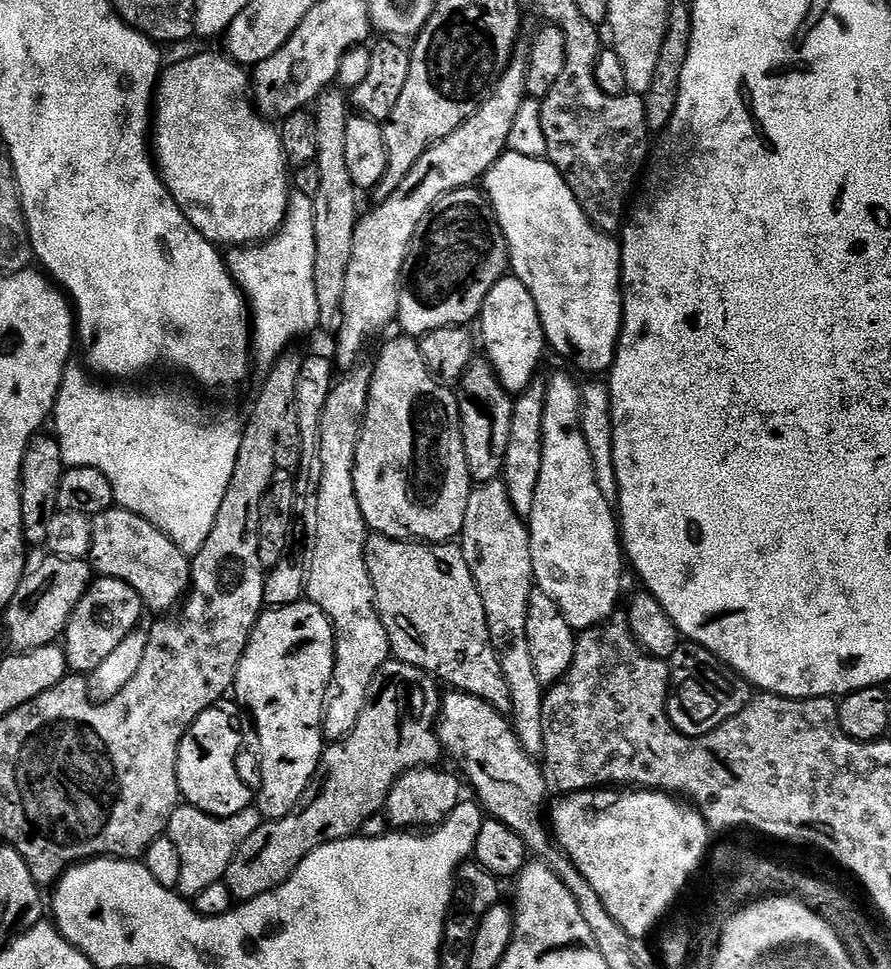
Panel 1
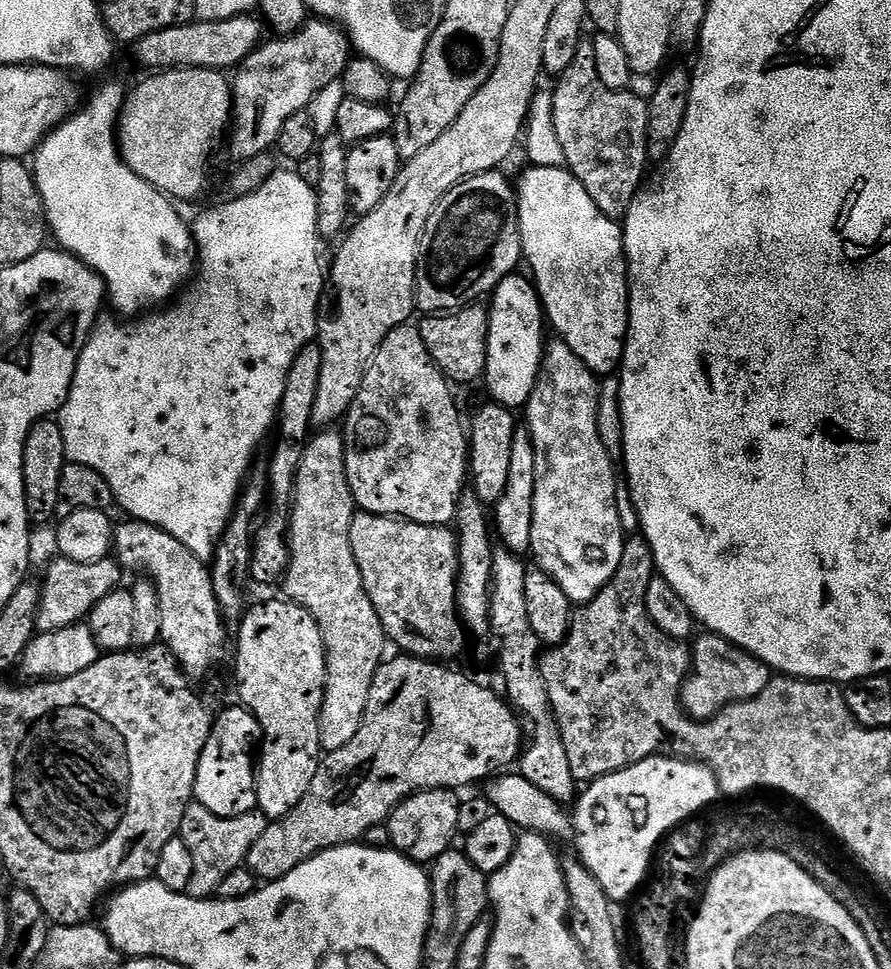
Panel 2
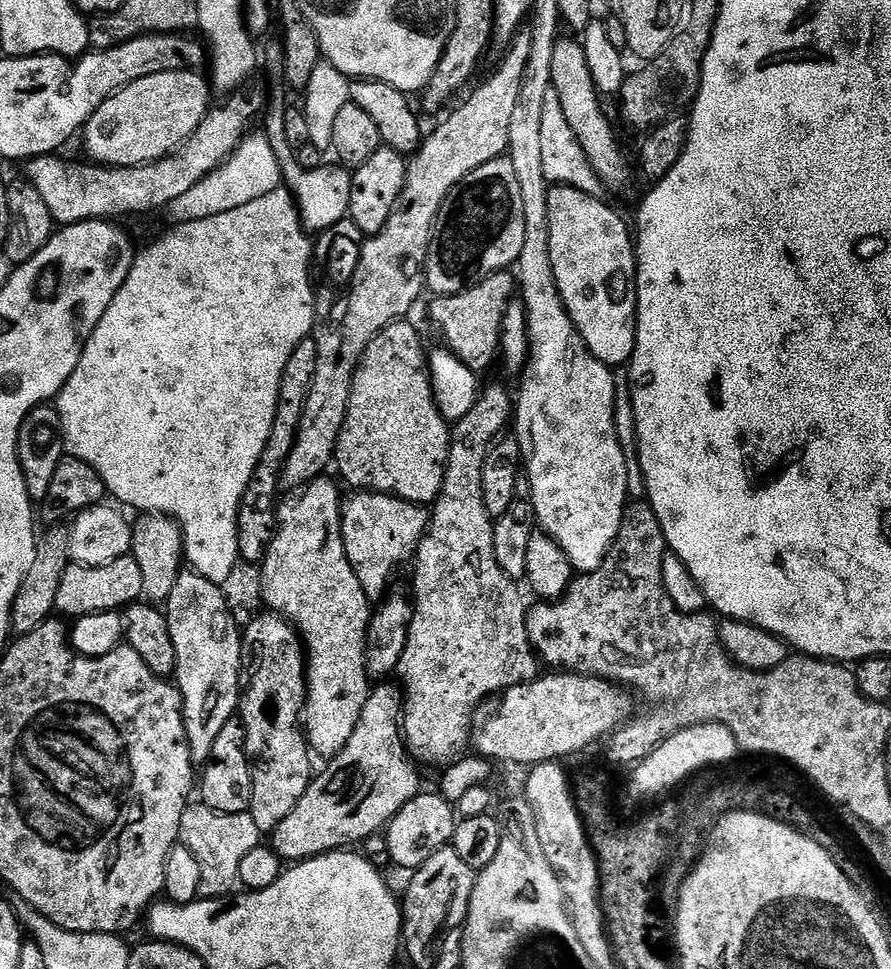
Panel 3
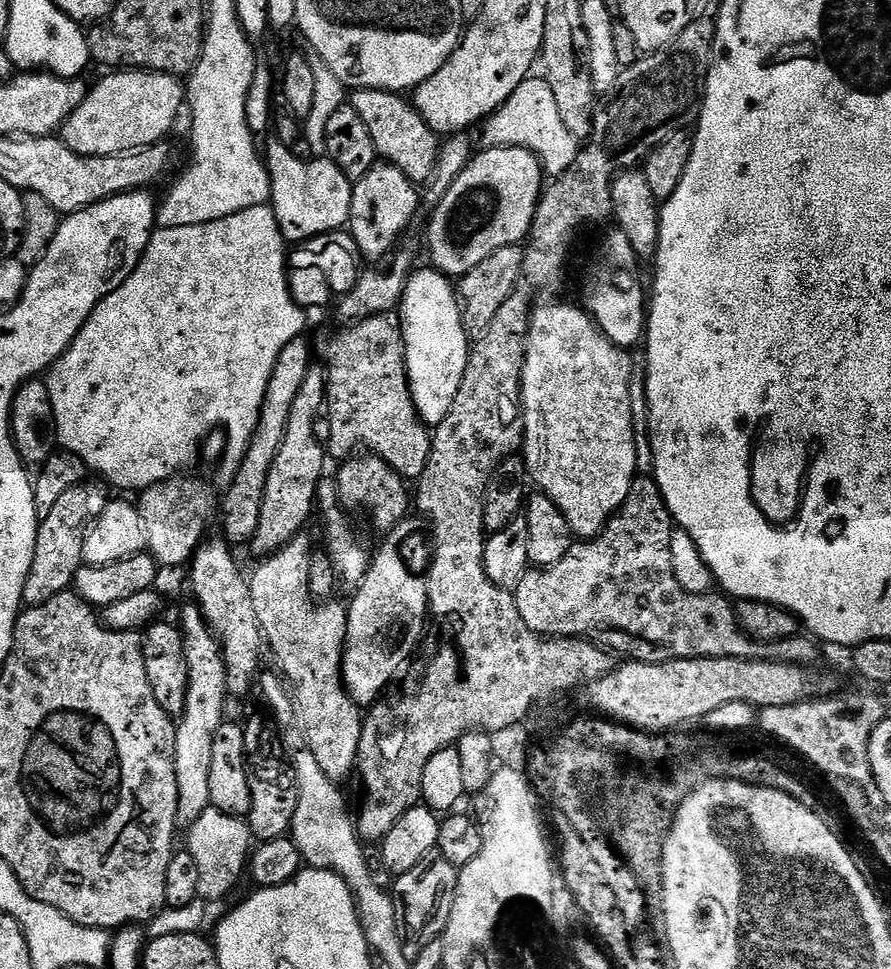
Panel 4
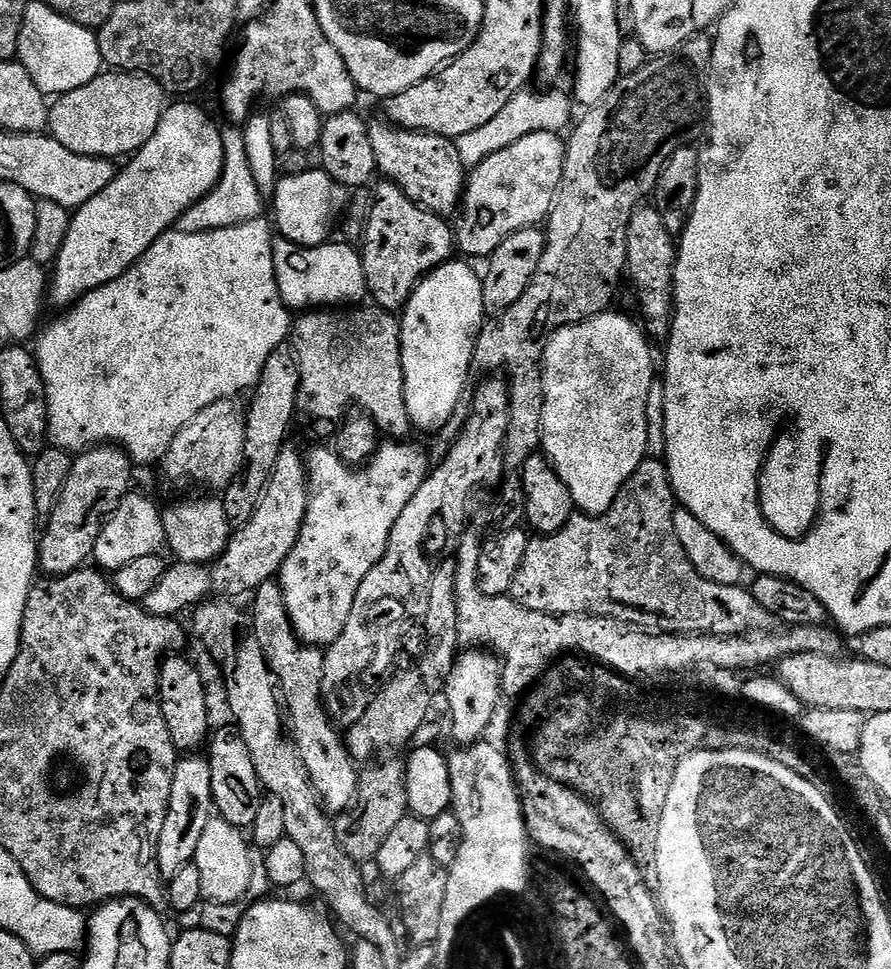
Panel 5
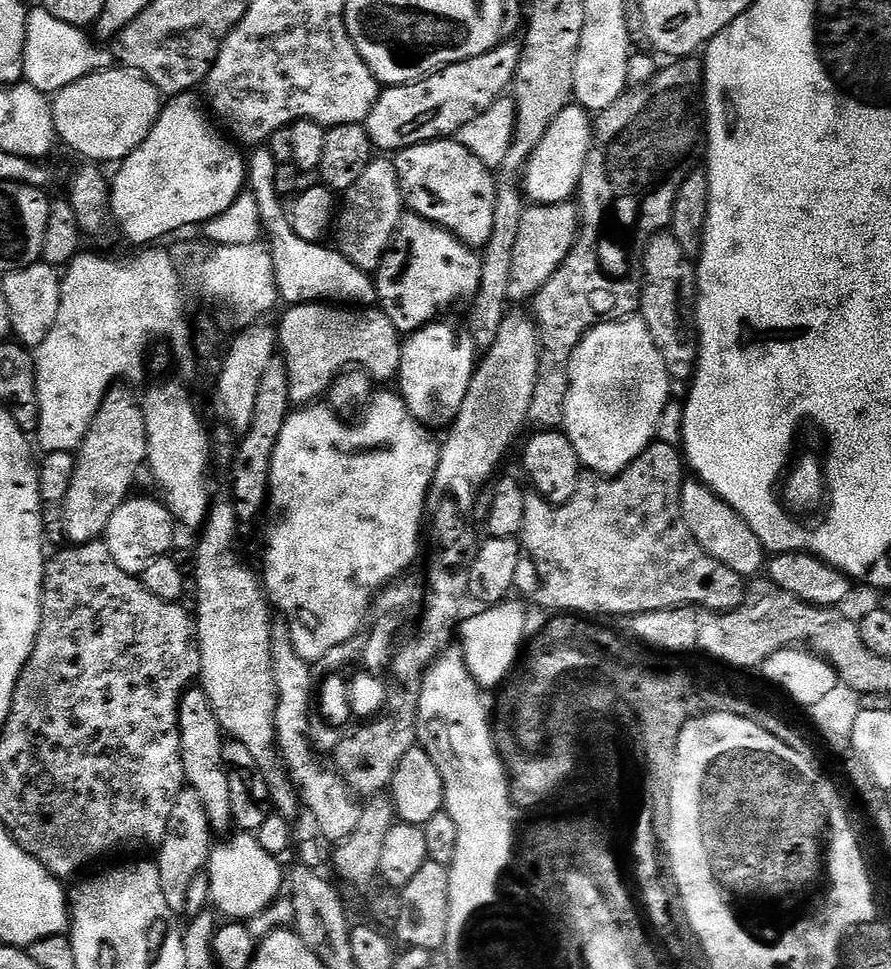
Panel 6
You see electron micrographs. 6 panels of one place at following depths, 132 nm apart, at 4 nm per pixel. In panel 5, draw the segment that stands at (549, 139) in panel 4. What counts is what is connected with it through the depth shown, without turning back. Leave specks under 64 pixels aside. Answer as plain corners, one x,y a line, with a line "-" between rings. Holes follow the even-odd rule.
525,90
514,94
514,98
510,98
510,102
506,102
506,106
498,110
498,115
490,118
490,122
486,122
486,126
478,126
478,130
470,130
470,134
455,137
458,158
462,158
465,169
477,168
482,162
486,162
486,158
490,158
490,154
498,154
498,150
506,150
506,146
514,146
514,142
518,142
518,138
526,138
526,134
535,132
560,134
563,133
564,127
567,129
573,123
574,104
569,93
567,96
564,92
552,92
556,90
532,91

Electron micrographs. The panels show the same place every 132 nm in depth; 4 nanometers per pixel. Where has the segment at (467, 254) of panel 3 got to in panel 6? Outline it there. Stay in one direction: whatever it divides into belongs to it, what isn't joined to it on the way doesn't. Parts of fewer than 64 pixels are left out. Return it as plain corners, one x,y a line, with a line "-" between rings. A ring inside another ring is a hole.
579,106
566,107
554,118
546,138
542,138
524,169
522,188
532,204
567,204
577,195
582,170
592,149
593,131
593,117

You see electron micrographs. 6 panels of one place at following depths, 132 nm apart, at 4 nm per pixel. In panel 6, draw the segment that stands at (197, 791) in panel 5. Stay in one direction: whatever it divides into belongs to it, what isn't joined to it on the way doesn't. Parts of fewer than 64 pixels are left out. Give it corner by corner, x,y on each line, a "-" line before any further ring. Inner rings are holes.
191,790
180,792
174,802
174,810
170,810
164,841
158,846
157,852
160,853
154,856
158,882
162,886
166,906
170,906
173,914
183,914
186,910
187,887
192,885
194,878
206,872
213,847
214,833
210,818
206,818
206,809
202,807
202,798

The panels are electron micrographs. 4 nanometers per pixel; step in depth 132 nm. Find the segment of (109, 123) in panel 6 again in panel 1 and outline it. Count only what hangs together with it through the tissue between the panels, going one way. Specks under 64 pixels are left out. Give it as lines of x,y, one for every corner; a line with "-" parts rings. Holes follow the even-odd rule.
200,52
189,60
180,60
163,69
158,81
154,97
154,160
158,165
160,177
164,185
170,190
174,202
182,210
182,214
207,240
217,246
255,246
279,232
284,220
288,217
288,197
290,195
290,165
280,141
279,131
271,128
269,121
258,111
254,97
250,91
250,76
241,65
237,64
231,56
216,52

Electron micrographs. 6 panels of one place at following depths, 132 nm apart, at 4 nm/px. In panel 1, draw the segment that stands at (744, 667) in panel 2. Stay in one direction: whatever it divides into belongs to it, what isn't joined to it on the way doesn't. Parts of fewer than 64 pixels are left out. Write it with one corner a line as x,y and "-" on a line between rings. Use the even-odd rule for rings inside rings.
699,646
691,650
678,650
670,658
668,717
684,736
704,736
741,712
753,700
754,689
710,650

